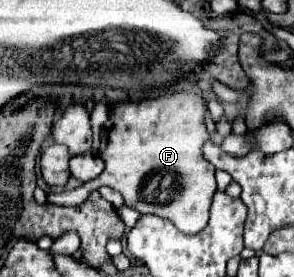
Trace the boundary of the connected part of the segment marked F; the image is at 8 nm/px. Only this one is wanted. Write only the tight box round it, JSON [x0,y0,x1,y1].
[47,91,217,233]

